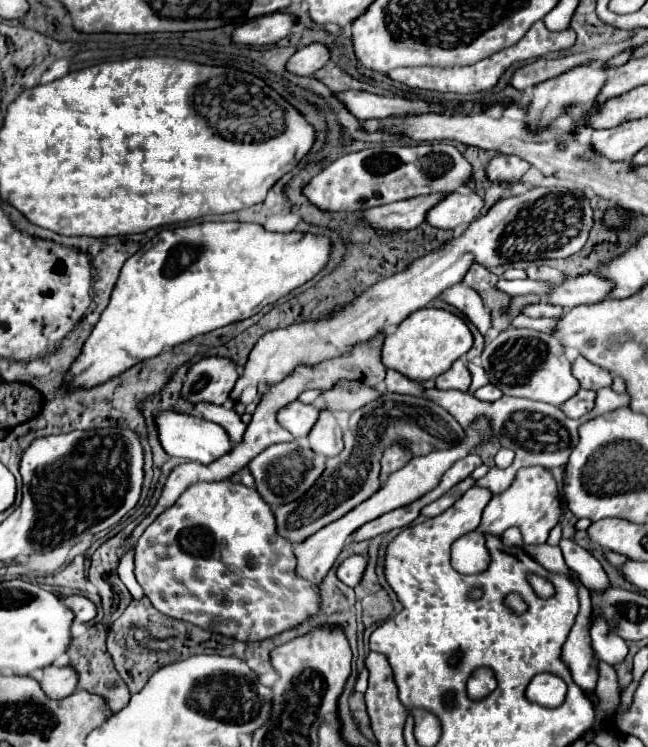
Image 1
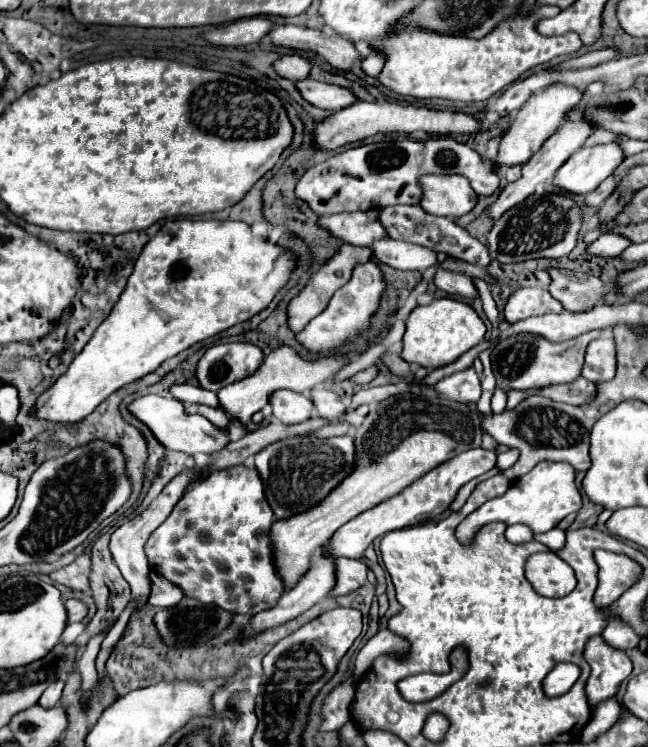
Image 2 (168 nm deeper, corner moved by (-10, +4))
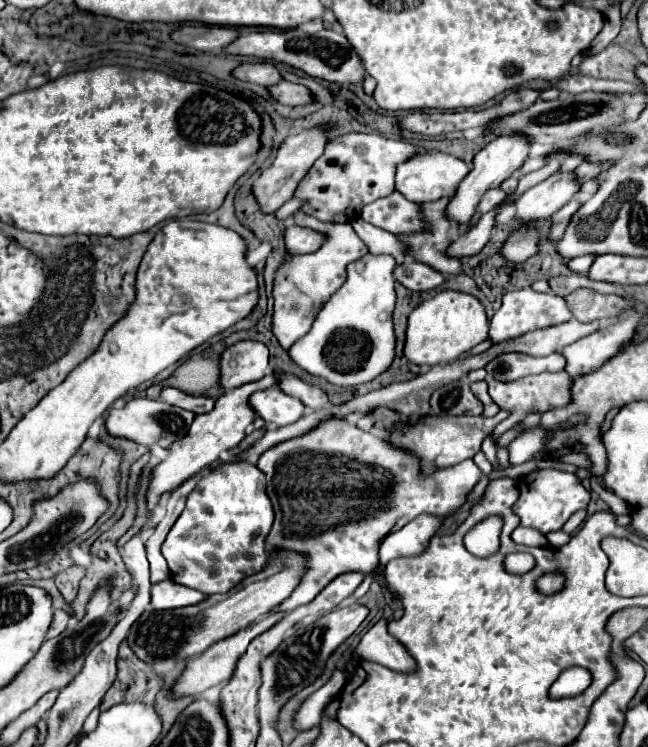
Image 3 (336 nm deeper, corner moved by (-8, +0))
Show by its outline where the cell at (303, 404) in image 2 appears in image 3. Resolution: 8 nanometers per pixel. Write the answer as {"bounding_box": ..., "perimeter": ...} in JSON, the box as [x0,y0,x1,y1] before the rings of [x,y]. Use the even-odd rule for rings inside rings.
{"bounding_box":[250,388,304,426],"perimeter":[[[280,388],[254,392],[250,396],[250,408],[254,408],[254,412],[264,418],[264,422],[278,426],[292,424],[304,412],[304,404],[298,398],[284,394]]]}

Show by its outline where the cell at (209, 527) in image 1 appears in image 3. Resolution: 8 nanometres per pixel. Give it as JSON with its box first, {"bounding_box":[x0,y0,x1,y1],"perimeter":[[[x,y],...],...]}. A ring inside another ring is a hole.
{"bounding_box":[162,460,272,594],"perimeter":[[[246,460],[216,462],[188,494],[186,508],[162,546],[172,580],[202,594],[226,594],[266,564],[266,536],[272,520],[264,472]]]}

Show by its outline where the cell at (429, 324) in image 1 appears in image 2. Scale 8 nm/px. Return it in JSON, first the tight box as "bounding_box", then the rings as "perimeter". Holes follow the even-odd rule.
{"bounding_box":[402,298,486,370],"perimeter":[[[438,298],[432,304],[416,306],[410,312],[406,320],[402,358],[410,364],[418,364],[428,370],[442,368],[456,362],[464,352],[480,344],[480,340],[484,340],[484,334],[486,334],[486,326],[470,304],[452,298]]]}

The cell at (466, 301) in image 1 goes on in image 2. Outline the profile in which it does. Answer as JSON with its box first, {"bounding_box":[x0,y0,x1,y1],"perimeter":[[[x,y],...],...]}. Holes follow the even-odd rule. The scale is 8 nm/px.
{"bounding_box":[434,270,478,298],"perimeter":[[[436,270],[434,284],[438,290],[444,290],[450,296],[464,296],[464,298],[478,298],[476,286],[472,284],[472,278],[466,274],[450,272],[450,270]]]}

